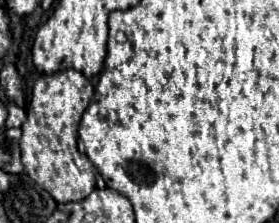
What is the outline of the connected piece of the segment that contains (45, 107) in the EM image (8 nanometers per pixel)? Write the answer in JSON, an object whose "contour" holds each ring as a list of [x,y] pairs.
{"contour":[[[75,69],[41,75],[33,85],[27,121],[21,127],[21,157],[27,175],[57,203],[83,201],[95,189],[95,169],[77,149],[77,127],[93,95],[90,79]]]}

